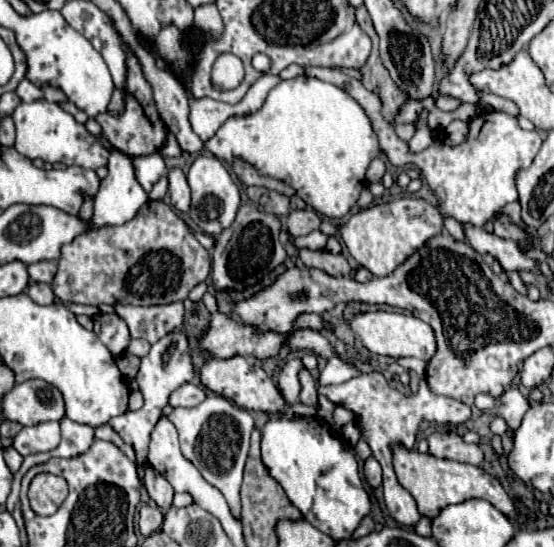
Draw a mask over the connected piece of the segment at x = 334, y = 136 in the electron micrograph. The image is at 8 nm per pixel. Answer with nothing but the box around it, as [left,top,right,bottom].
[205,76,381,218]

